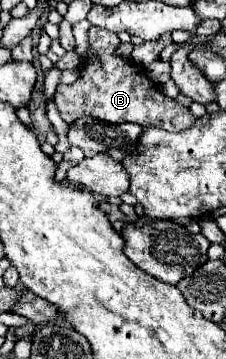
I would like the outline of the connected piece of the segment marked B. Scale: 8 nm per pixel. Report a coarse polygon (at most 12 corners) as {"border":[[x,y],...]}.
{"border":[[89,31],[91,57],[57,87],[65,123],[81,117],[185,131],[191,111],[141,65],[115,33]]}

